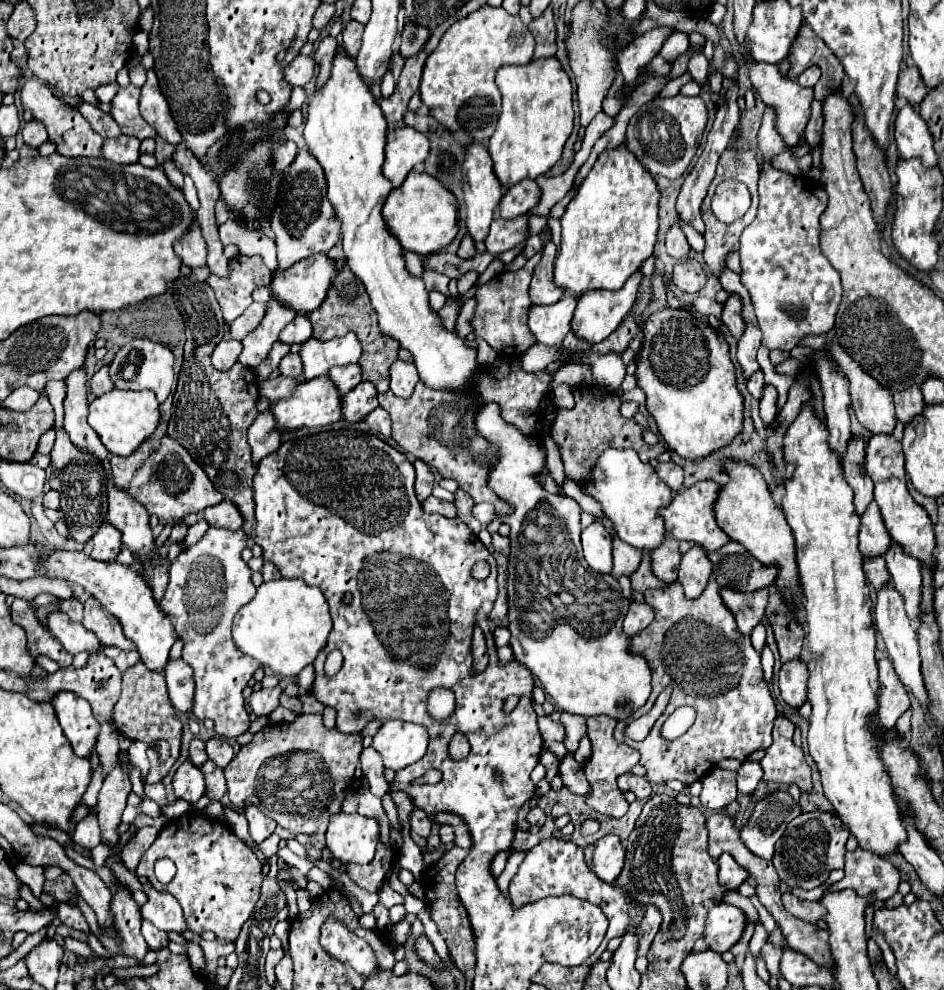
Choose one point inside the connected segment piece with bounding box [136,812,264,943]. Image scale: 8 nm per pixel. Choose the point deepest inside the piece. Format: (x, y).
(218, 881)

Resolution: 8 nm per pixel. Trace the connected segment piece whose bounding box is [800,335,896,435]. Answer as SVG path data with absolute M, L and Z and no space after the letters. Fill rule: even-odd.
M810 335L810 337L802 339L800 345L810 345L814 351L818 351L818 349L822 349L822 347L828 345L832 359L838 361L840 371L842 371L842 373L846 375L846 379L850 381L852 409L854 409L858 421L862 423L862 427L864 427L866 431L870 431L870 433L884 433L884 435L890 435L890 433L894 431L894 427L896 427L896 415L894 415L894 403L892 403L890 391L878 387L878 383L874 383L874 379L870 379L870 375L866 375L866 373L862 371L862 367L858 367L858 363L854 363L854 359L850 359L850 355L846 355L846 351L842 351L842 347L840 347L836 341L832 341L832 337L826 339L826 335L820 335L820 337Z

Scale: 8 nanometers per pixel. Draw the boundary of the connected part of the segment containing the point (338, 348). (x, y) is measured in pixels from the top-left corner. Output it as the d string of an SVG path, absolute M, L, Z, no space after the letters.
M354 333L344 337L336 337L330 341L308 339L300 347L300 357L304 365L304 379L314 379L318 375L326 375L326 371L334 365L350 365L358 363L362 347Z

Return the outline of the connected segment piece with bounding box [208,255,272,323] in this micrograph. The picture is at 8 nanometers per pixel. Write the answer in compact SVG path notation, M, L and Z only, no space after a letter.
M238 255L230 261L230 275L210 275L208 285L216 291L216 299L222 307L226 323L232 323L252 303L252 291L266 287L270 279L272 271L262 263L262 257Z

